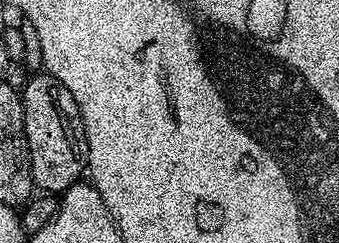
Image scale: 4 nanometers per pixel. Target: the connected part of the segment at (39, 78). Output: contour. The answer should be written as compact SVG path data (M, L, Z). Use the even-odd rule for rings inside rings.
M36 73L31 77L33 79L22 87L22 98L32 181L41 192L63 193L67 187L81 182L88 166L84 122L74 97L70 97L70 89L66 89L62 81L47 73Z

